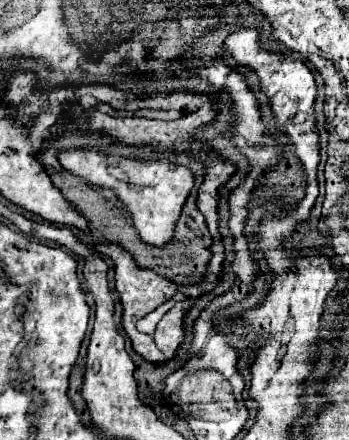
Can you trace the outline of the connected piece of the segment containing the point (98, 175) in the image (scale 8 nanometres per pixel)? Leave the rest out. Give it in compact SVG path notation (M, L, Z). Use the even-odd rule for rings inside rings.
M60 147L58 161L66 171L86 177L96 185L110 187L112 191L116 191L118 197L128 207L128 211L132 213L134 227L140 231L140 239L146 245L164 247L166 243L172 241L180 211L194 187L194 173L188 167L172 165L160 159L140 161L140 159L130 159L130 157L100 155L100 153L82 151L78 147Z

